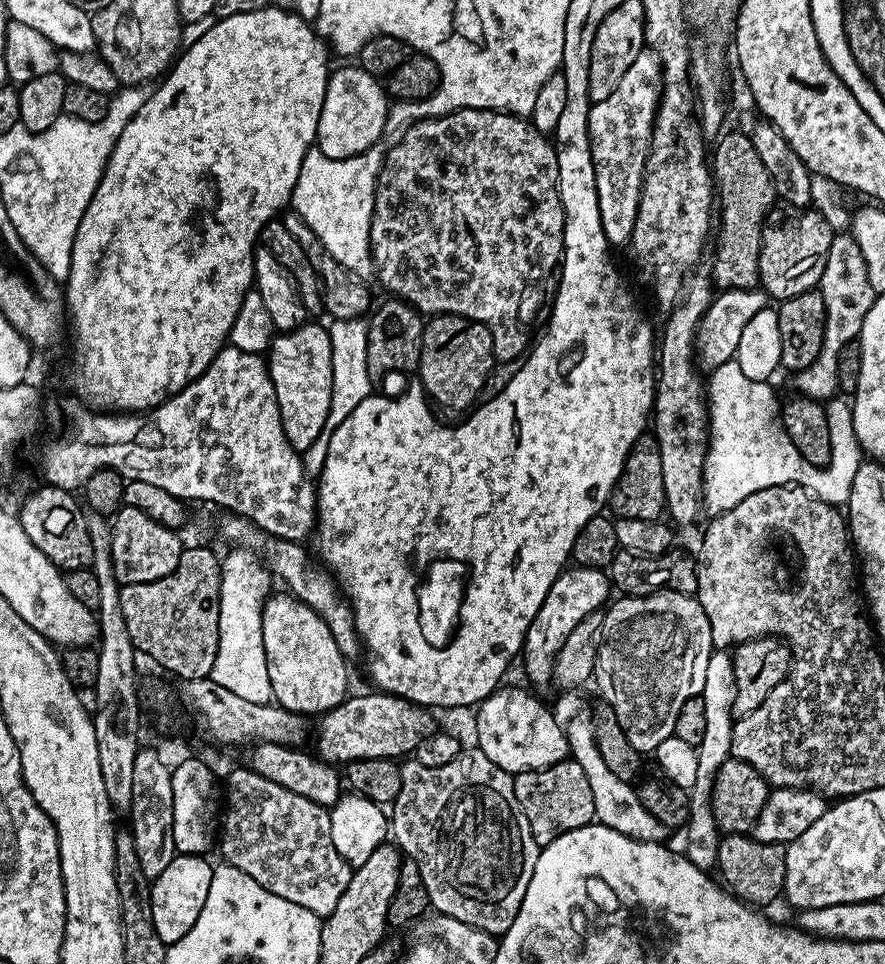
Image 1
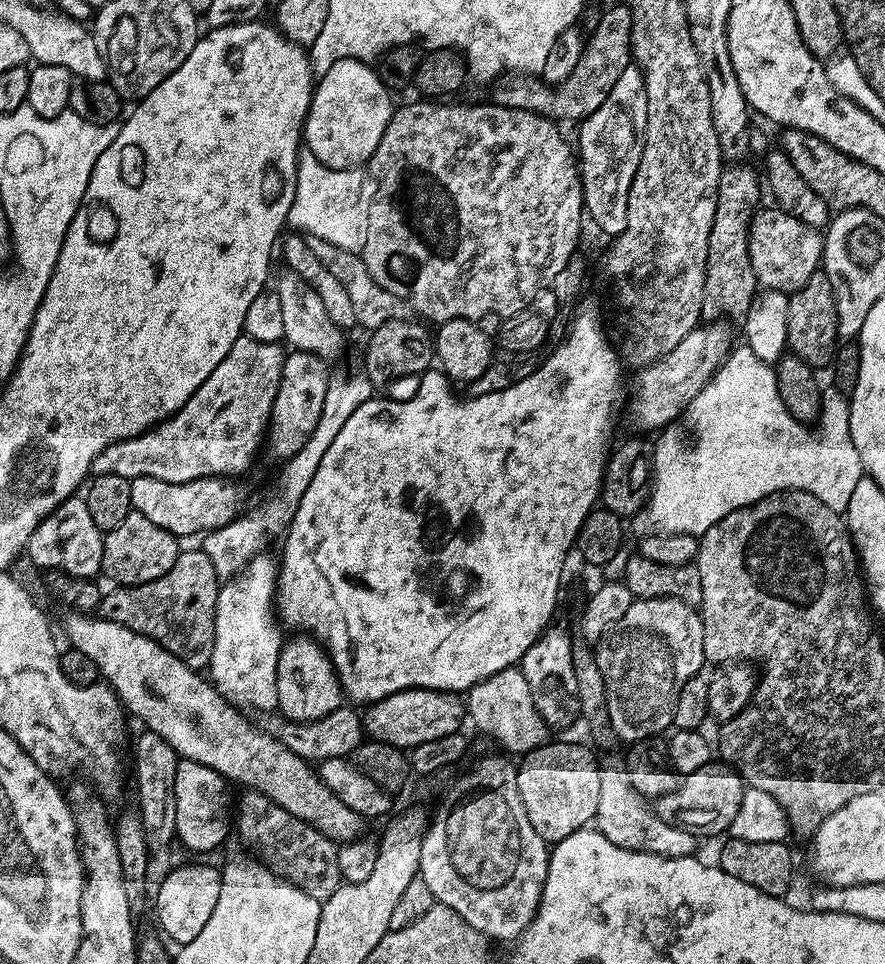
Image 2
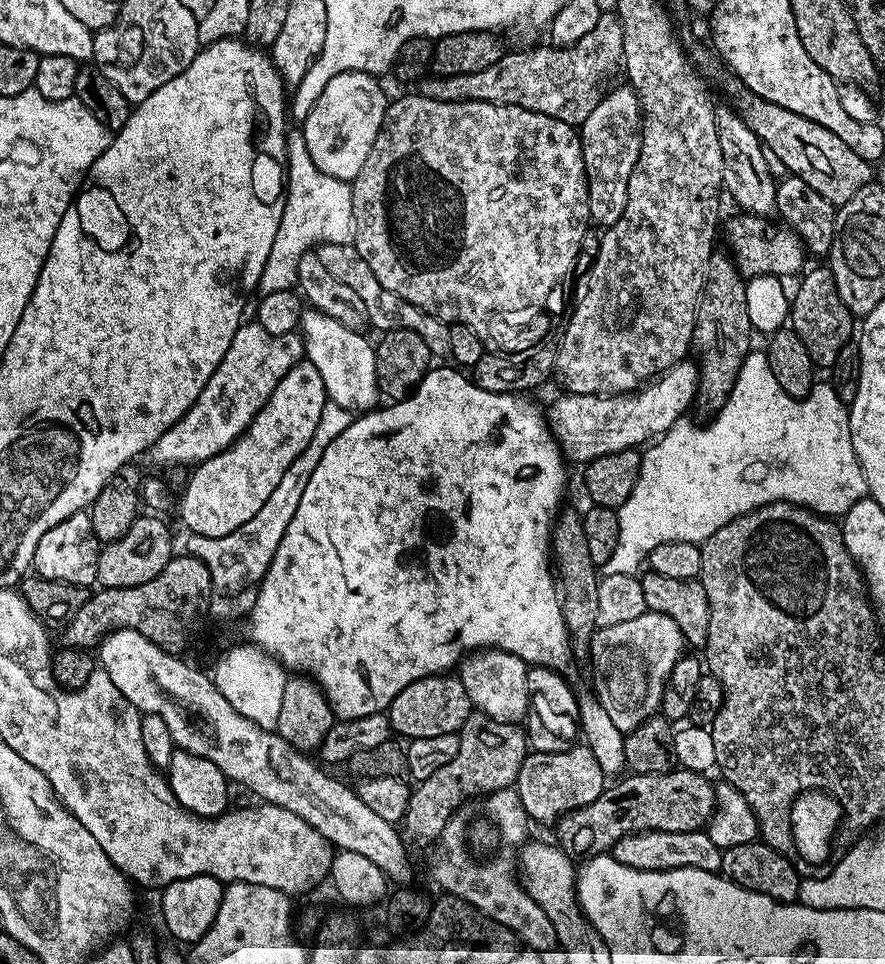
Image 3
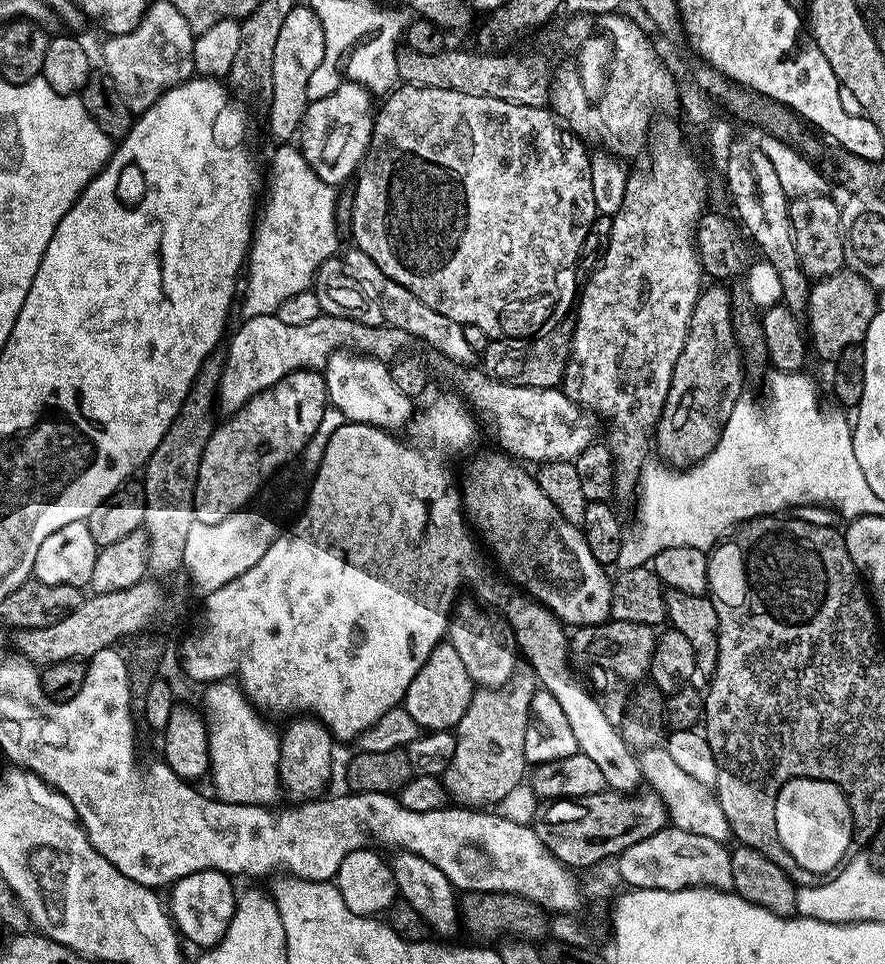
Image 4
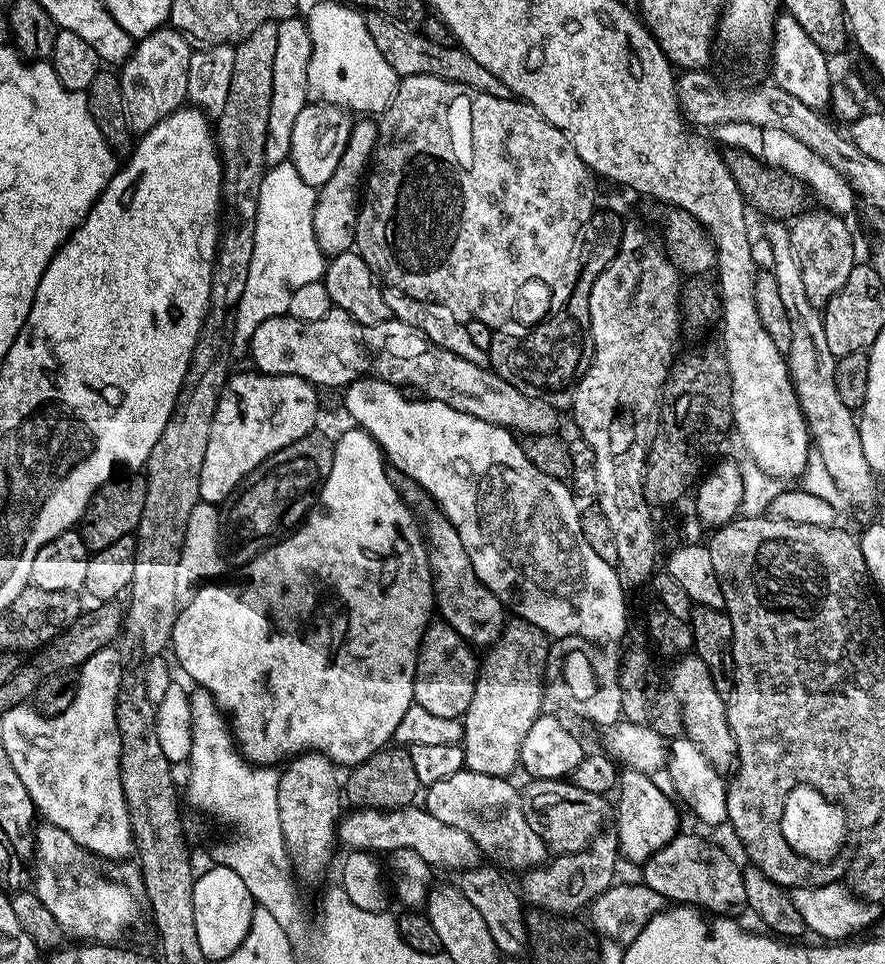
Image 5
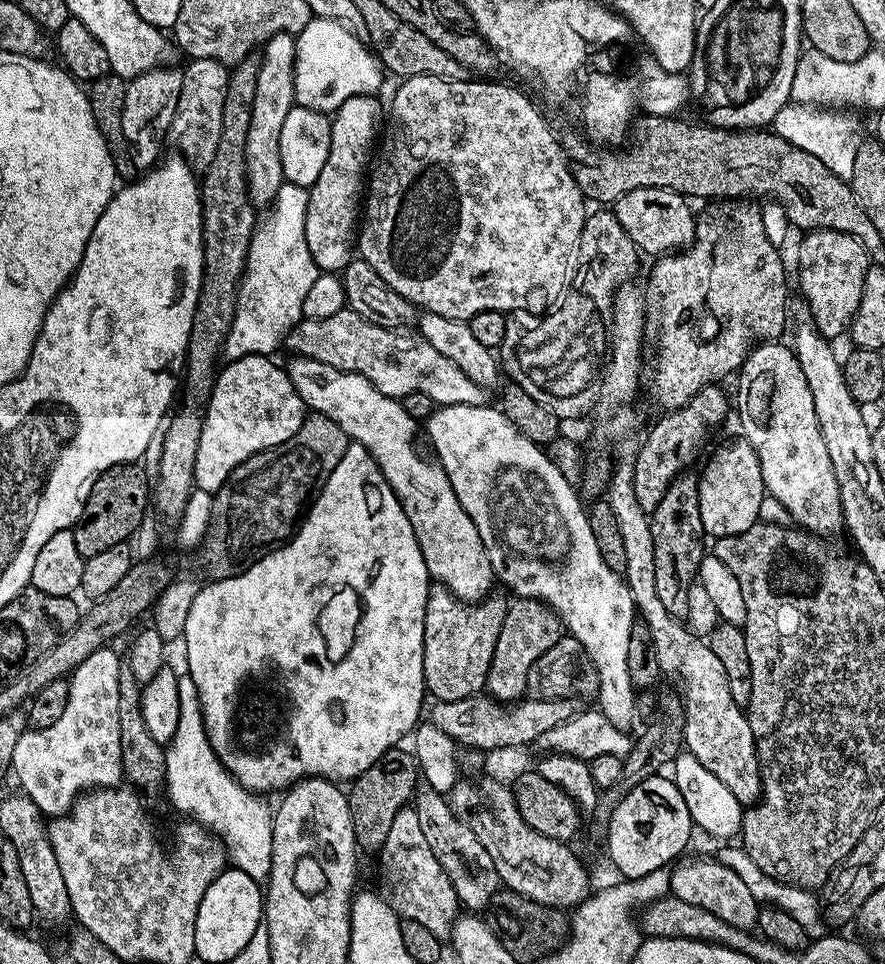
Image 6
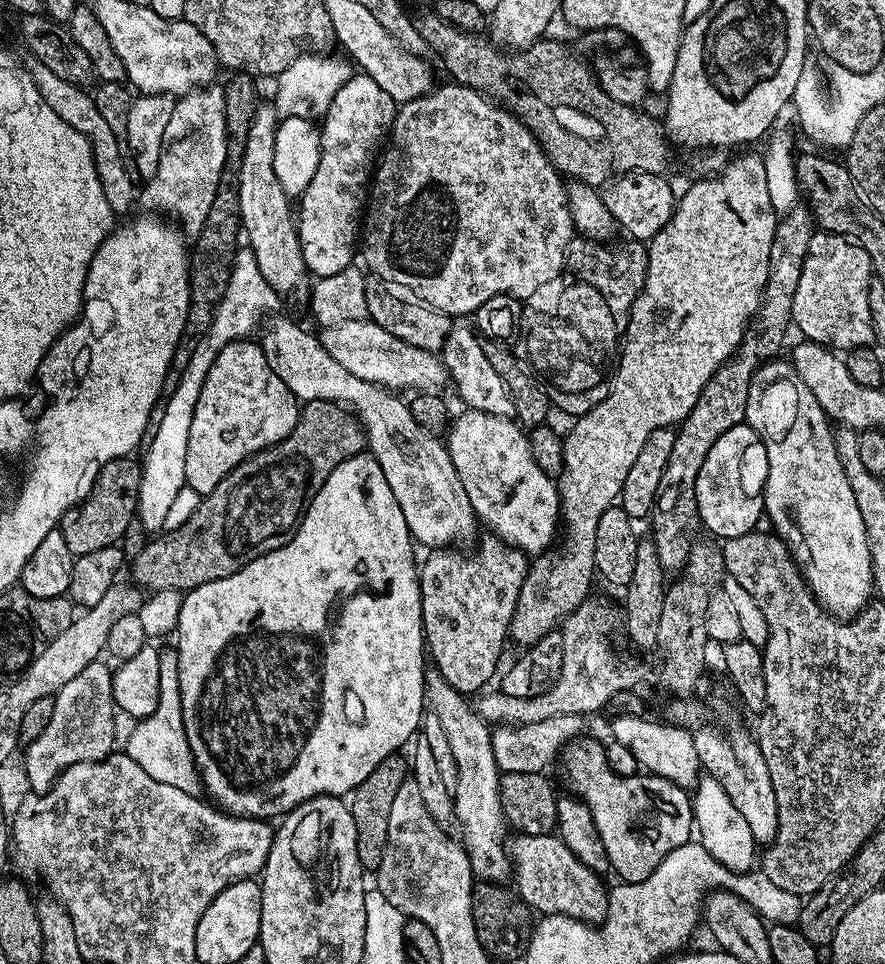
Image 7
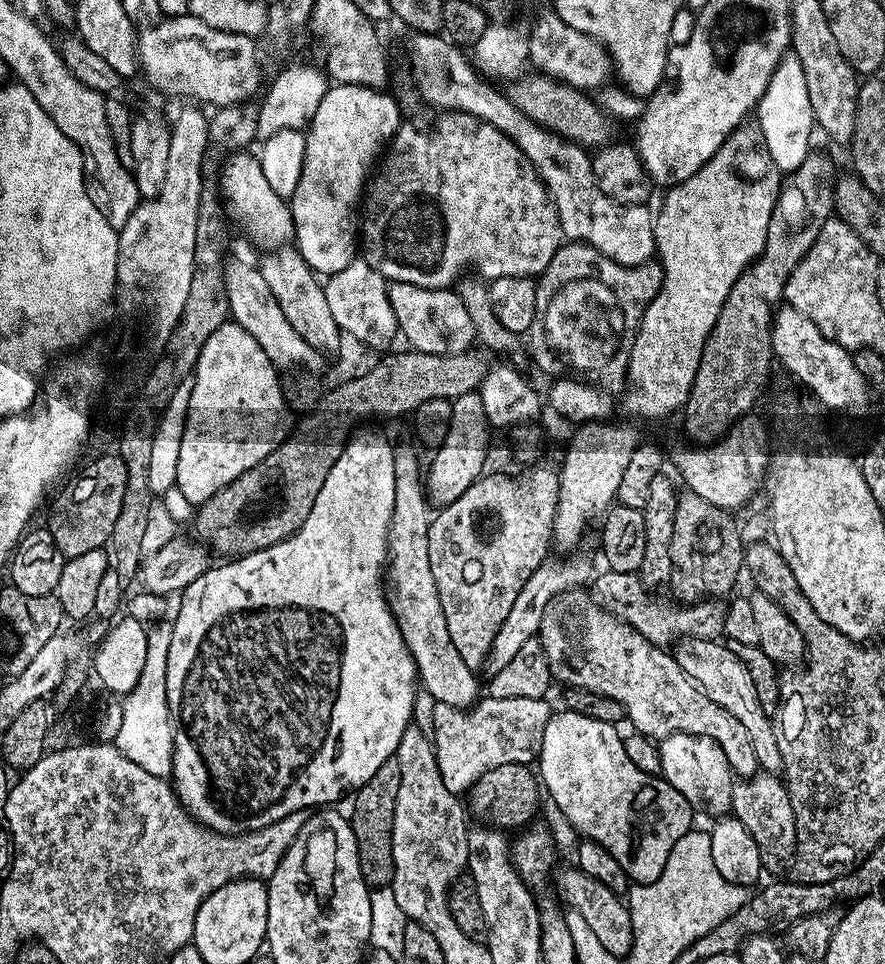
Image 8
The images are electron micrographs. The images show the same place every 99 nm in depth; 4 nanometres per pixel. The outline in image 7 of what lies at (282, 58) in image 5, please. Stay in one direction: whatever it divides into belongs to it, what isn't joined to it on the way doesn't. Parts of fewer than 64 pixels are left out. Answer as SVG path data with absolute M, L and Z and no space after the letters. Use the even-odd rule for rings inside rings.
M257 103L256 113L250 122L250 130L244 143L244 154L240 159L238 171L234 176L240 222L247 247L251 248L258 268L266 282L281 297L293 296L296 300L307 301L310 296L310 273L304 265L300 230L294 215L294 204L282 190L274 171L274 136L280 125L281 117L276 115L271 103Z

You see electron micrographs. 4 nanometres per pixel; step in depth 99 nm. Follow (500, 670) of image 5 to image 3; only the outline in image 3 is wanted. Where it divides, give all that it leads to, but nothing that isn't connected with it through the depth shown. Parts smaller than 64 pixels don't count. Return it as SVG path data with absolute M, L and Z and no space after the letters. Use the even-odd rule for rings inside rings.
M477 710L473 711L468 721L460 727L458 735L458 754L454 754L454 758L451 762L446 762L446 766L434 770L430 778L419 781L411 789L402 821L403 835L409 841L435 841L461 804L477 796L513 787L524 757L530 751L523 727L503 724Z

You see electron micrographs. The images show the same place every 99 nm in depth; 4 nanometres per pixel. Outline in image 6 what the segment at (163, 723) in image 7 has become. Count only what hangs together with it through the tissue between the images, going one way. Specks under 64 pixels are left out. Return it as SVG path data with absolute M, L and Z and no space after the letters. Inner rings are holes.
M187 674L177 675L178 726L171 741L164 748L164 788L168 800L182 812L183 817L204 825L222 841L227 859L245 873L247 879L267 881L272 865L273 809L263 795L247 792L214 754L208 741L198 698L198 686Z

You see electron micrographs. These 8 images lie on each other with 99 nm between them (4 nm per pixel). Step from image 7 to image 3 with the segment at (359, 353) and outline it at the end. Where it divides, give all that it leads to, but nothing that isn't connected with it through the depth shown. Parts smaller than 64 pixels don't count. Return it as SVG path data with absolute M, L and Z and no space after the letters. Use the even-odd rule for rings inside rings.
M255 322L241 323L240 329L234 334L234 342L230 342L230 350L226 350L226 358L222 358L218 370L214 370L210 382L206 382L206 386L202 390L202 394L198 394L198 398L190 406L190 410L186 410L186 414L177 424L170 426L170 430L166 430L166 434L162 434L162 438L158 438L158 442L149 446L146 459L156 468L172 468L175 464L195 466L204 460L214 458L214 454L226 450L248 429L250 422L254 422L254 418L270 398L270 394L274 394L274 386L278 386L278 382L282 382L282 378L286 378L289 370L304 359L303 335L291 332L275 336L270 334L270 330L266 330ZM685 358L661 372L659 377L639 387L634 392L627 394L563 394L552 404L552 409L547 409L546 419L549 429L556 437L556 443L560 445L561 452L569 461L577 460L580 466L587 465L589 460L597 460L606 454L614 454L618 450L636 448L647 445L663 436L674 422L678 422L685 415L689 407L693 407L696 392L700 388L700 366L691 359Z

